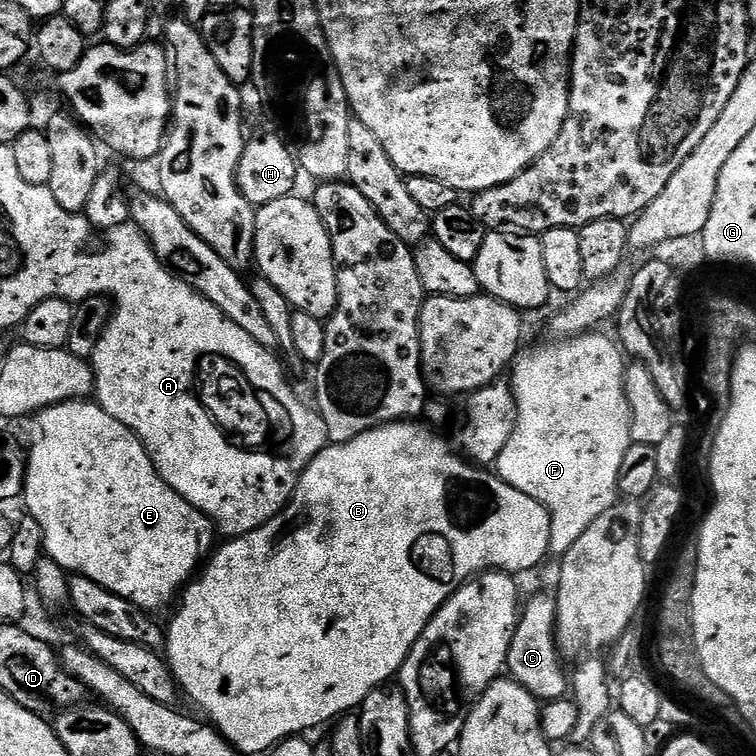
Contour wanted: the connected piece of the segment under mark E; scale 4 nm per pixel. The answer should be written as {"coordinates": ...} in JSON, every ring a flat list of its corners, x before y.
{"coordinates":[[87,399,67,400,61,404,52,404,49,408,44,408,31,417,30,424,32,424,32,449,29,447,26,452,22,504,28,507,27,515,38,522,47,556,54,558,54,562,58,562,58,566,62,566,65,572,85,576,90,578,90,582,98,582,98,586,118,594,118,598,126,598,130,602,134,602,134,606,138,606,143,612,156,614,159,608,166,607,168,603,171,605,181,595,185,585,197,575,205,557,213,551,212,531,214,532,214,525,212,521,194,506,190,506,190,502,186,502,186,498,179,496,157,474,156,466,149,458,148,451,144,449,140,439,126,426,122,426,122,422,118,422,118,418,106,414,106,410,102,410,99,404,89,402]]}

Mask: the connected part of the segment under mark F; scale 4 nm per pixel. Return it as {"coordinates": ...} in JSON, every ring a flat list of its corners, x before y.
{"coordinates":[[593,330,582,336,553,339,553,344,525,347,510,365,510,383,516,395,516,425,494,468,500,479,514,486,514,490,530,494,534,502,548,511,552,519,550,552,556,558,568,553,598,514,606,514,610,506,618,503,622,458,626,458,626,450,632,445,632,415,624,388,626,356,613,337,611,340,602,333]]}

